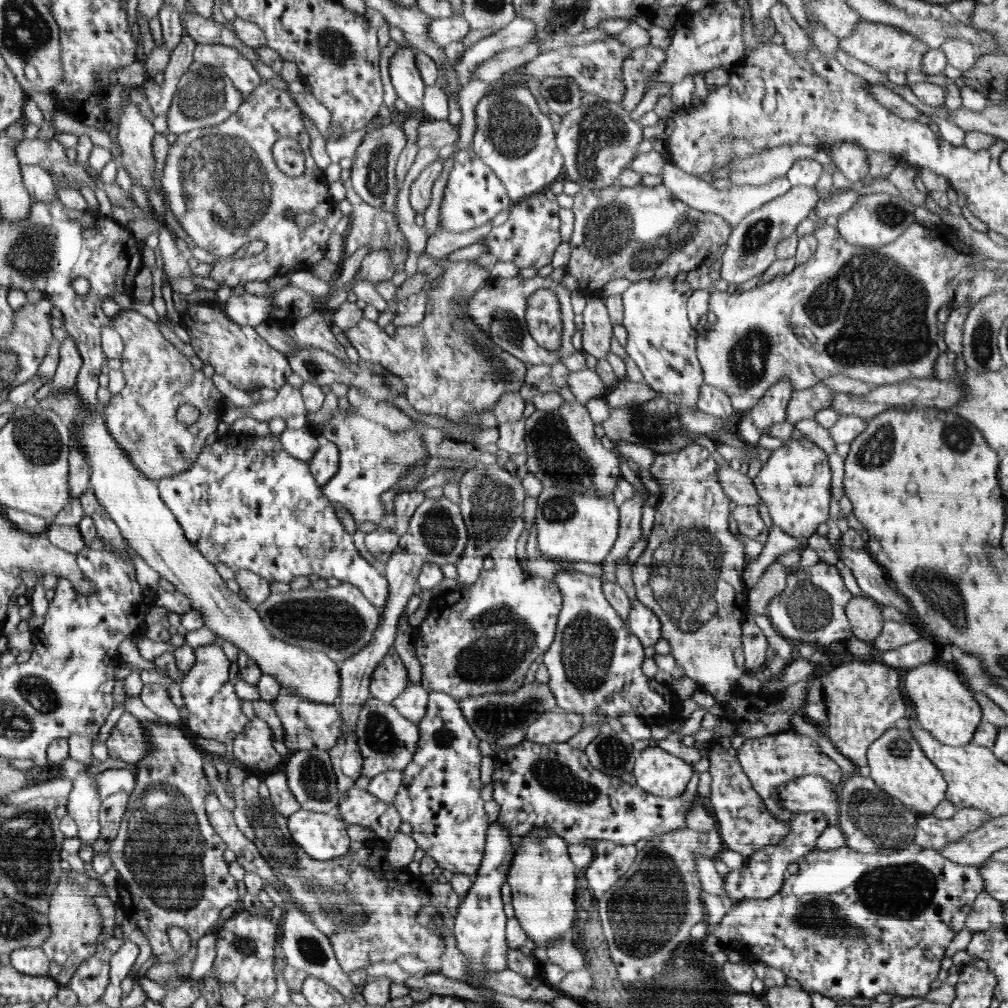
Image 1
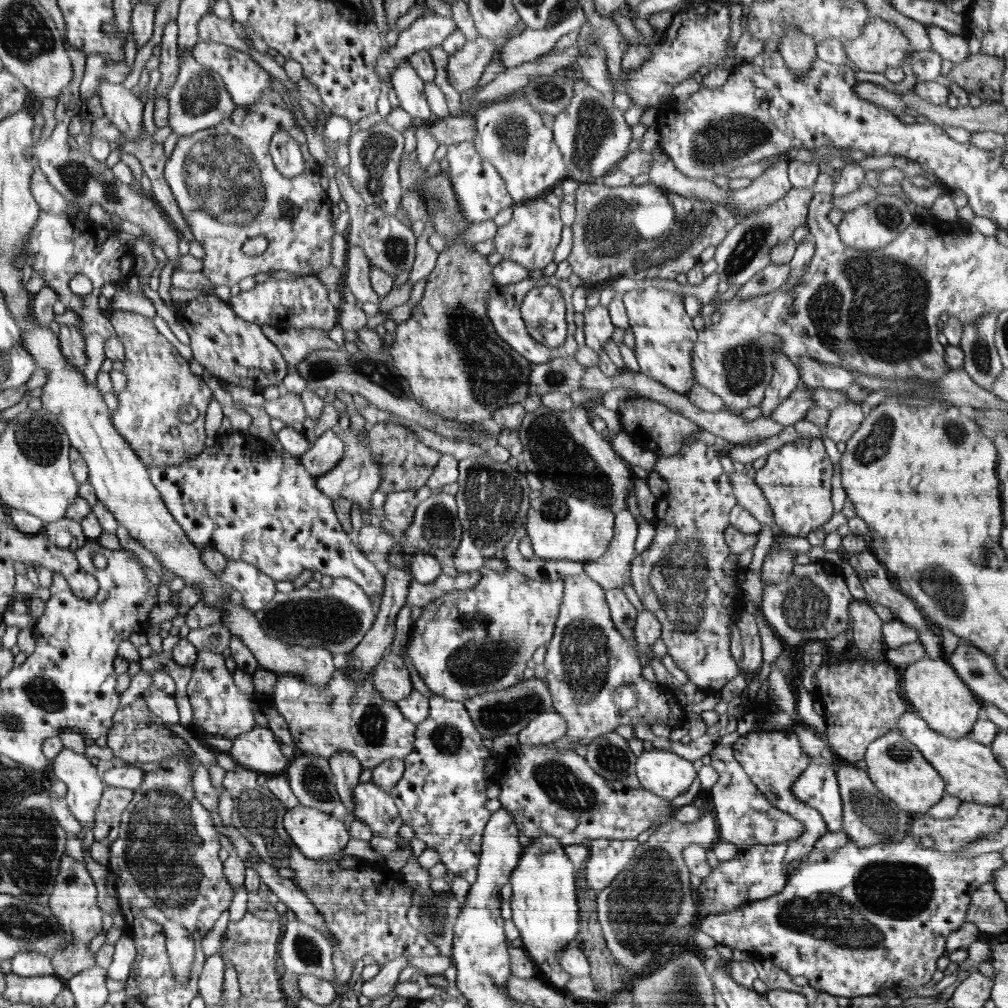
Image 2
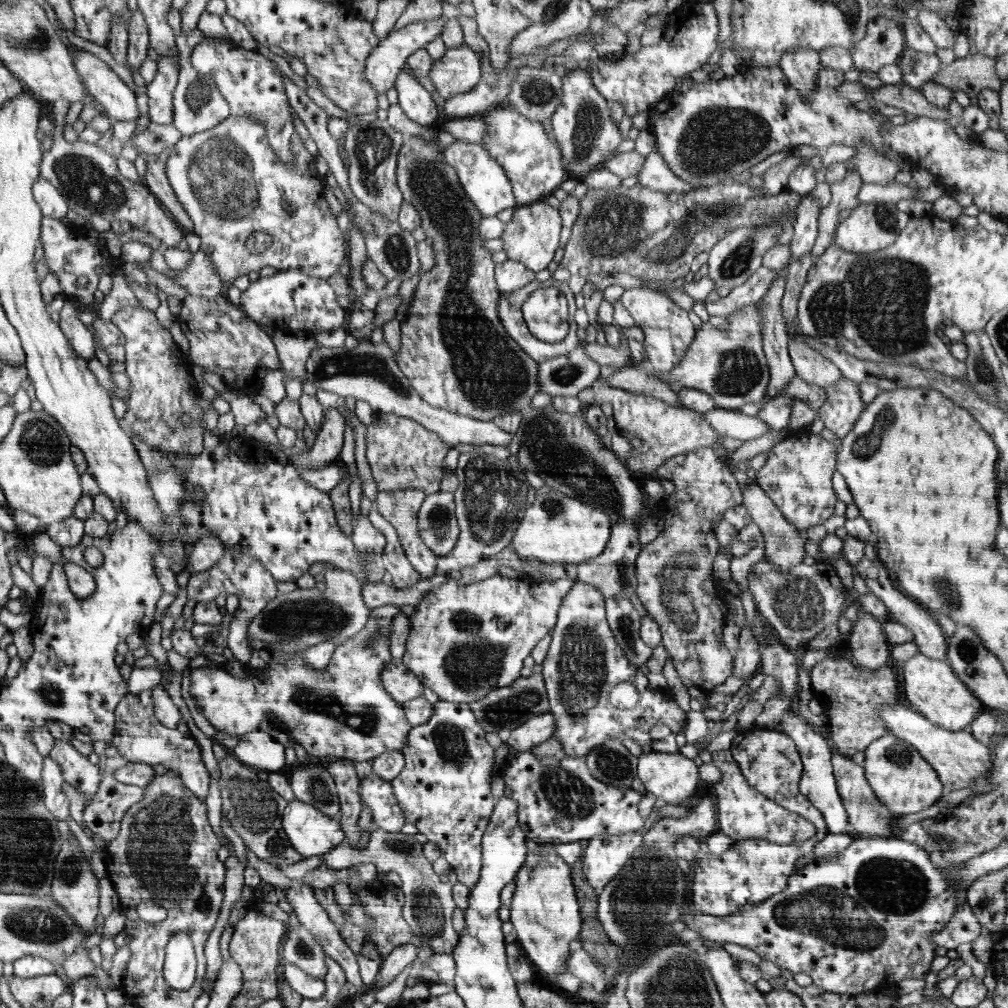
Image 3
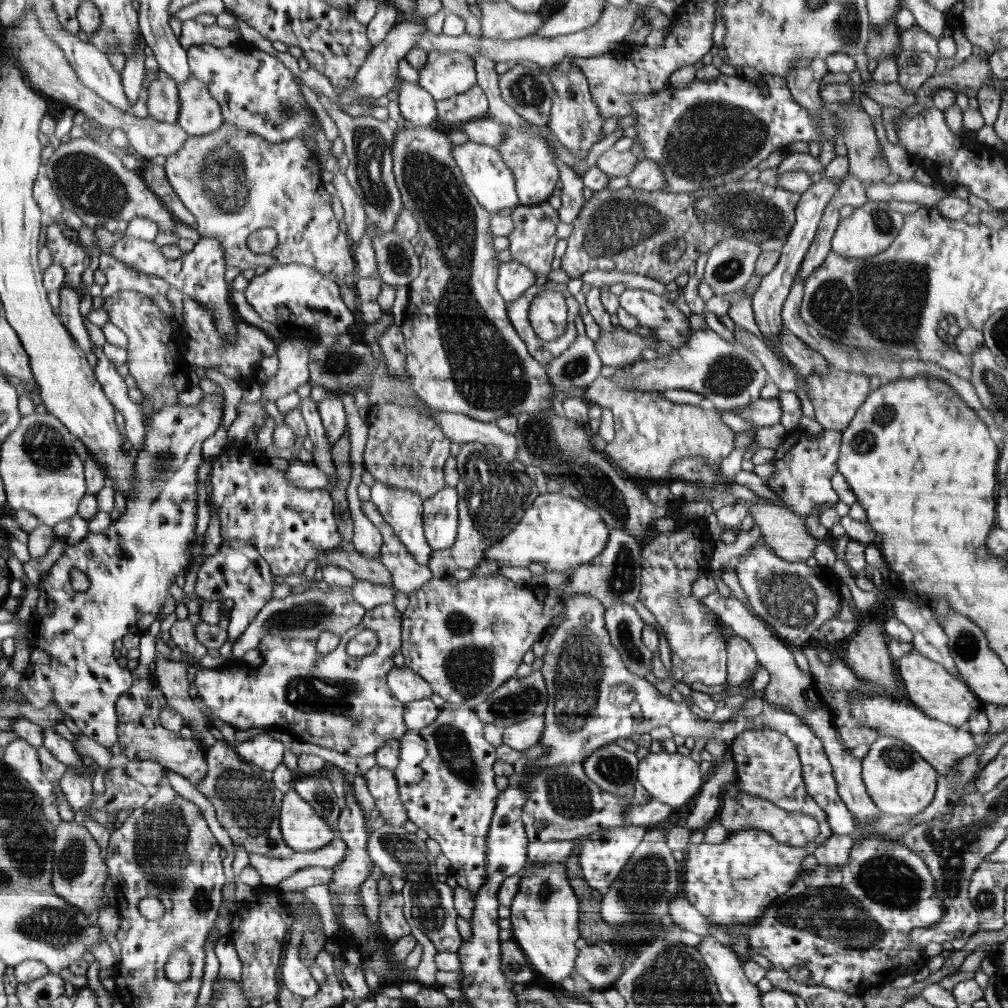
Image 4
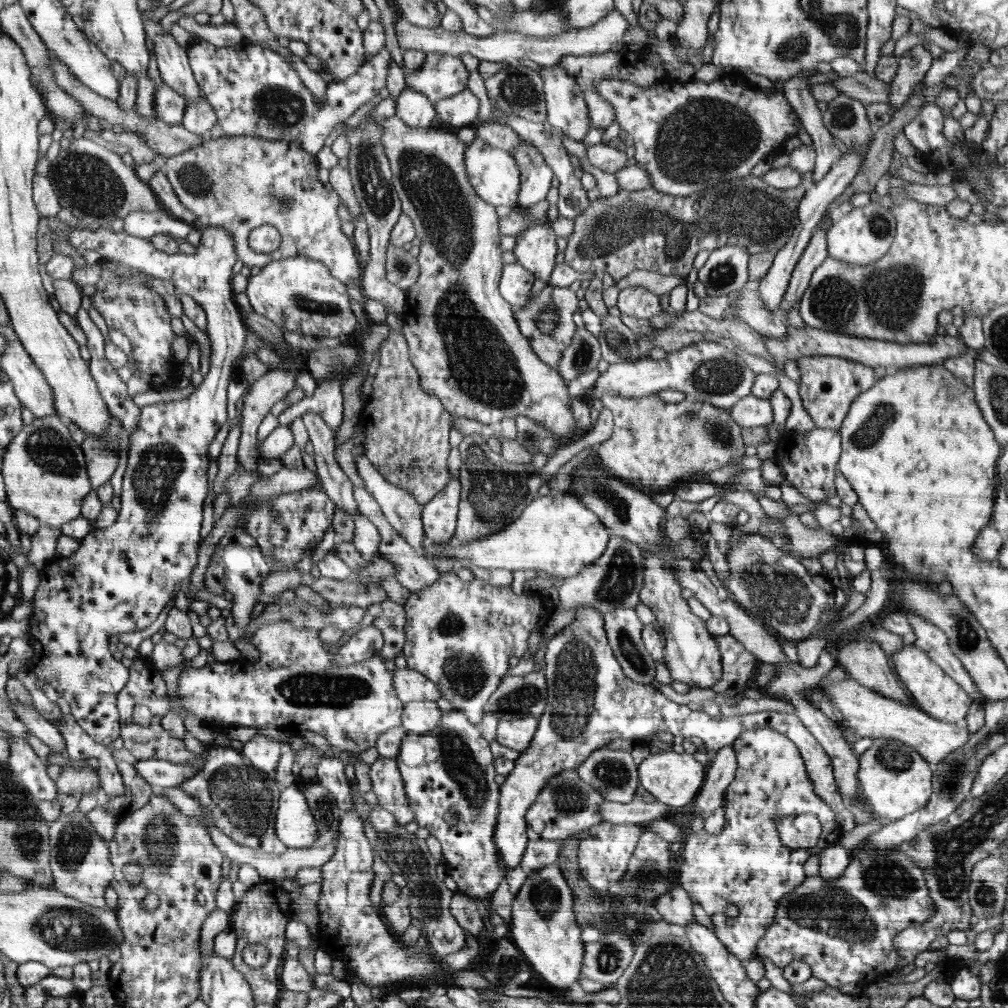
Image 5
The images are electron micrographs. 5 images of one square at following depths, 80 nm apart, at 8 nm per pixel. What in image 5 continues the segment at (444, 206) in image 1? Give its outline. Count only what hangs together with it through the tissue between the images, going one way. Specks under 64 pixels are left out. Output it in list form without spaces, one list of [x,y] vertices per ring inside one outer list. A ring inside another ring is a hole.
[[[474,139],[468,144],[465,156],[468,181],[472,183],[474,192],[490,206],[509,206],[516,209],[520,201],[521,170],[513,156],[508,151],[492,147],[480,139]]]

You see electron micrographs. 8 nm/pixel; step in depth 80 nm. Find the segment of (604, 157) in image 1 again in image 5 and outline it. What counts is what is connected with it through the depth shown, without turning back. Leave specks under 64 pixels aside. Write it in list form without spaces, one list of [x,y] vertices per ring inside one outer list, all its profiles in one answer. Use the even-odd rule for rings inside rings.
[[[559,64],[542,66],[538,74],[544,83],[547,122],[566,138],[582,143],[591,127],[584,93],[576,79]]]

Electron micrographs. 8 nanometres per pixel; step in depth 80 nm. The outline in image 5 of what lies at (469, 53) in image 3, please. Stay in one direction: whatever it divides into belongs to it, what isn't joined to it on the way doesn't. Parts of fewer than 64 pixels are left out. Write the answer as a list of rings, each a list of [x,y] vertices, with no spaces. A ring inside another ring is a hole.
[[[427,53],[420,68],[408,71],[405,76],[405,86],[421,91],[435,105],[439,100],[448,98],[457,92],[466,90],[469,72],[459,56],[442,53]]]

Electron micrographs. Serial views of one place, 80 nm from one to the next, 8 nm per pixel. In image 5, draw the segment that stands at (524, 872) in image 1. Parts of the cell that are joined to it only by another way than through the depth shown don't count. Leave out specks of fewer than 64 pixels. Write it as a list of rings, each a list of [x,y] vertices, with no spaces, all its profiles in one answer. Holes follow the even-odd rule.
[[[558,863],[530,872],[513,901],[511,920],[508,924],[510,940],[521,950],[532,969],[542,976],[551,989],[559,987],[567,990],[569,986],[577,984],[583,977],[581,970],[585,946],[580,938],[582,928],[577,923],[573,904],[574,895],[568,887],[566,879],[562,876]]]

